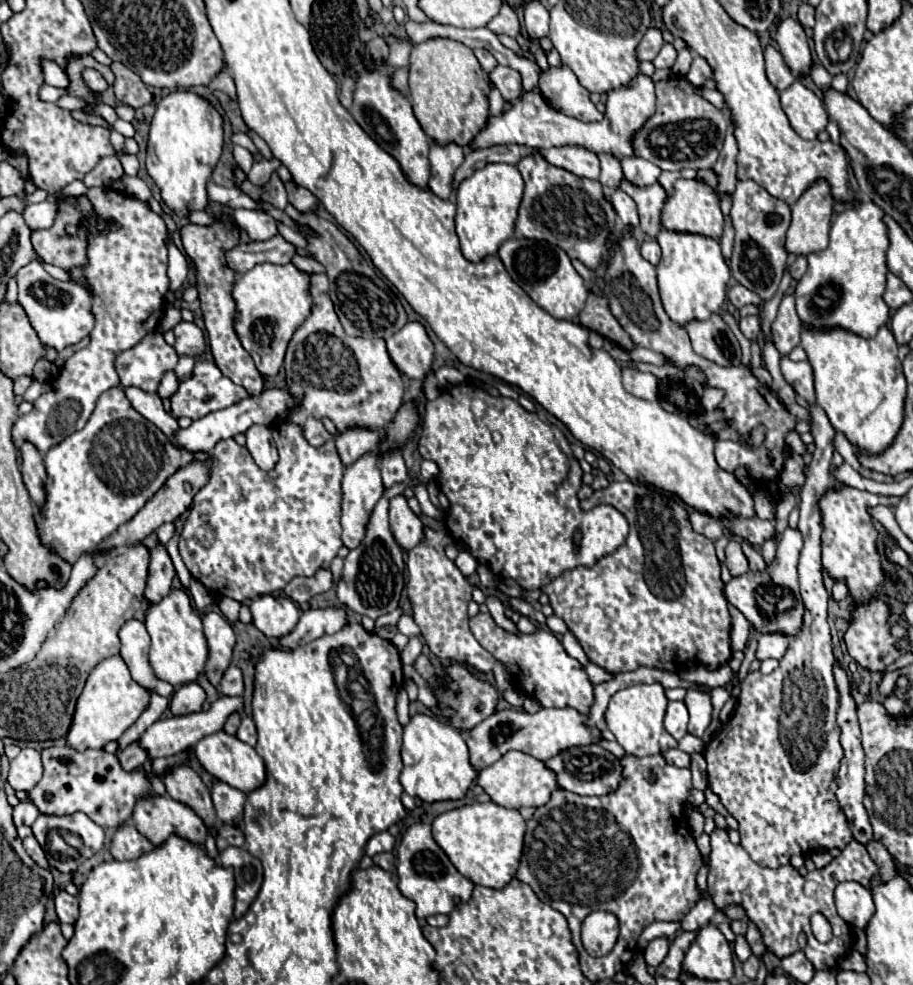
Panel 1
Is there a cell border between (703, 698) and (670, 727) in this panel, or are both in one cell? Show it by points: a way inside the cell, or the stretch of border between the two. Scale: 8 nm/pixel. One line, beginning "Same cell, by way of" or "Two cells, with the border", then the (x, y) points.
Two cells, with the border (684, 701), (689, 712), (688, 734)

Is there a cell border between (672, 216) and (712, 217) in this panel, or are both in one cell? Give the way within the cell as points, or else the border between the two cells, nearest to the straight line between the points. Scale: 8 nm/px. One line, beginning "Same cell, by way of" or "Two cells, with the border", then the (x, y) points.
Same cell, by way of (692, 201)

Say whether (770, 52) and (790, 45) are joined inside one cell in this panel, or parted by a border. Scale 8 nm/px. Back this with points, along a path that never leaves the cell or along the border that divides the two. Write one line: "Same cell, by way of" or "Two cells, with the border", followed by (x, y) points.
Two cells, with the border (779, 50), (785, 58), (785, 63), (787, 63), (791, 71), (799, 79)

